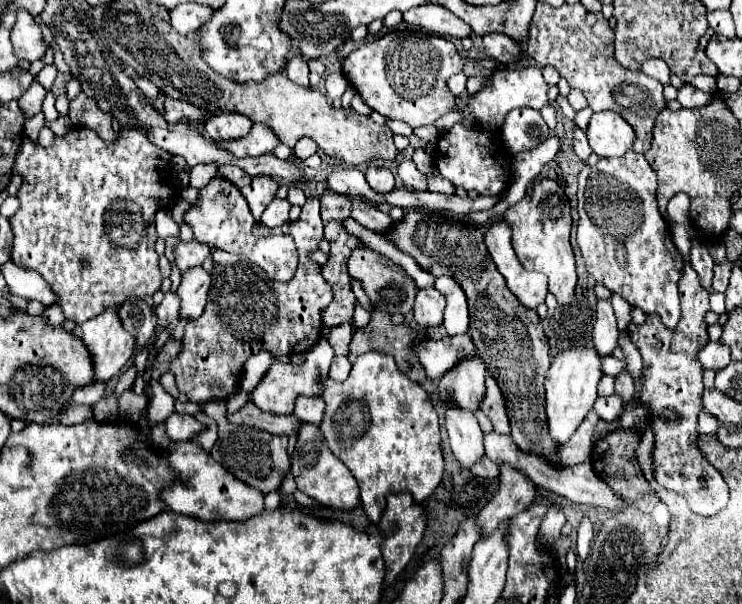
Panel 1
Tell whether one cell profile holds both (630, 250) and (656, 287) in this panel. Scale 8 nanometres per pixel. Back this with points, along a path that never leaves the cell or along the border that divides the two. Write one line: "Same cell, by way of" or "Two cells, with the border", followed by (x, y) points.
Same cell, by way of (644, 279)

